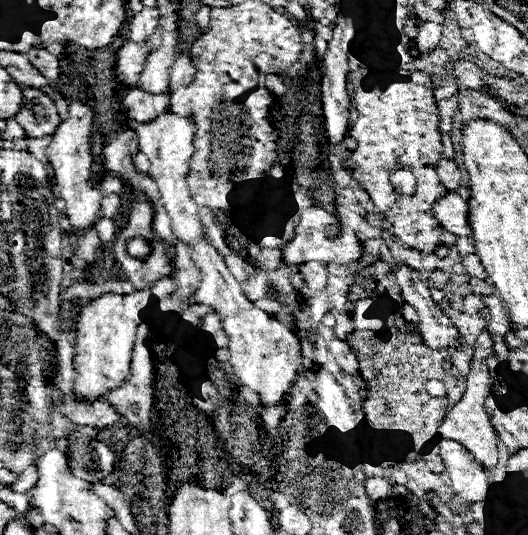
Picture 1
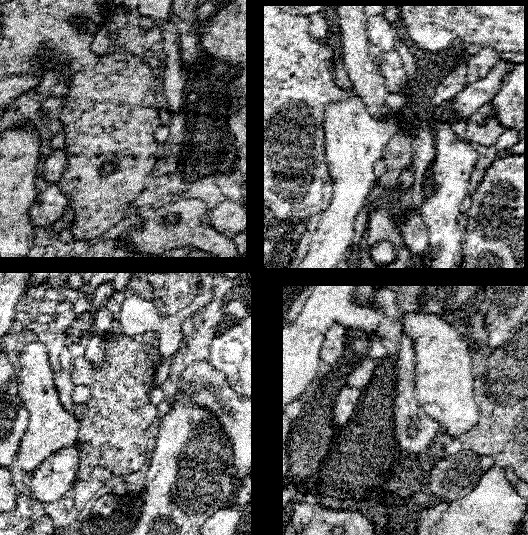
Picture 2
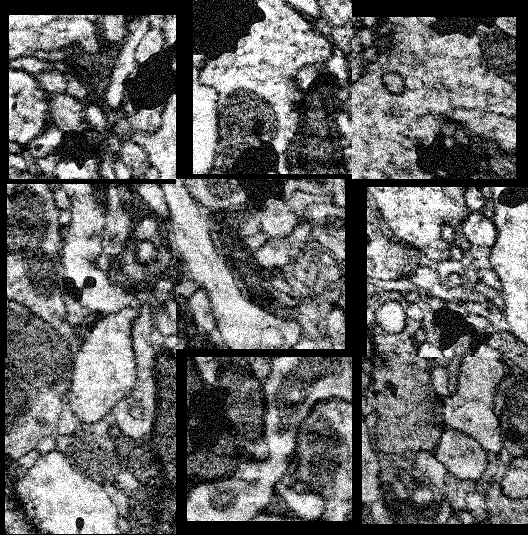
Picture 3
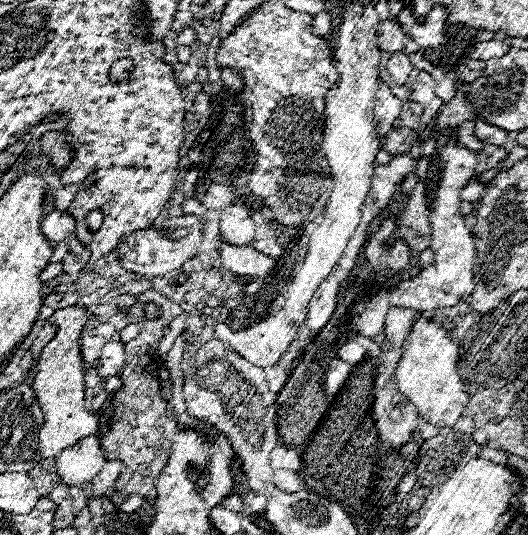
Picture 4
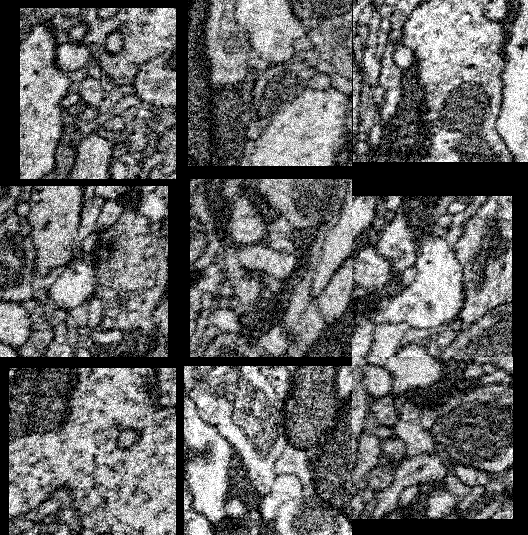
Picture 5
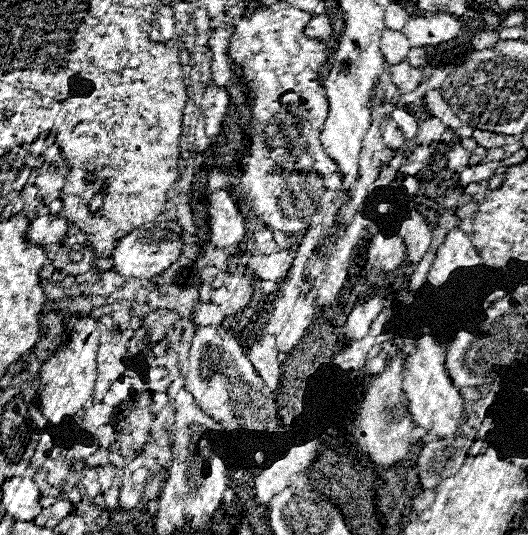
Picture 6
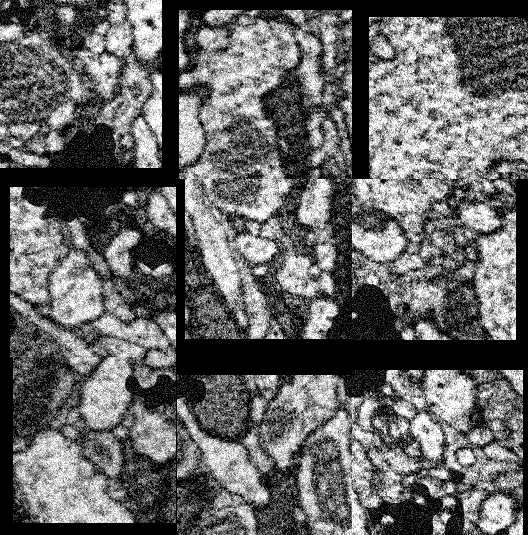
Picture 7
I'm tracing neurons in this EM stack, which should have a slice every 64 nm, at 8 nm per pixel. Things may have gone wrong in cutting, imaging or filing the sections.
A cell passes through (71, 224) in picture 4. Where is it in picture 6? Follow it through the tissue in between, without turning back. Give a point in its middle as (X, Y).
(51, 229)

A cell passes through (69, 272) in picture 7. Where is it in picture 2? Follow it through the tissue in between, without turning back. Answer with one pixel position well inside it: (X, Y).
(454, 162)

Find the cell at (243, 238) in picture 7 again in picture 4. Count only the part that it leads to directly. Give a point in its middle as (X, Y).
(244, 261)

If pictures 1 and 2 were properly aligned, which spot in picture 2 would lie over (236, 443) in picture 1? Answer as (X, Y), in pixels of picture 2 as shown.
(309, 461)

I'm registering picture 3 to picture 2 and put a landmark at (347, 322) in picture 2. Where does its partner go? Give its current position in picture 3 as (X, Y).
(191, 296)

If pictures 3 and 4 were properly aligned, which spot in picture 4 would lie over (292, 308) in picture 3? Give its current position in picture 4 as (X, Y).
(228, 316)

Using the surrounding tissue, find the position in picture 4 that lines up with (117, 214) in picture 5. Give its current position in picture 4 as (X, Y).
(126, 385)

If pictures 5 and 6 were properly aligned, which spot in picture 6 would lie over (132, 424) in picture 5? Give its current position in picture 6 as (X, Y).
(123, 57)

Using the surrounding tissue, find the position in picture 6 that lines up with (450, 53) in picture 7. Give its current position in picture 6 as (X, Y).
(94, 37)

